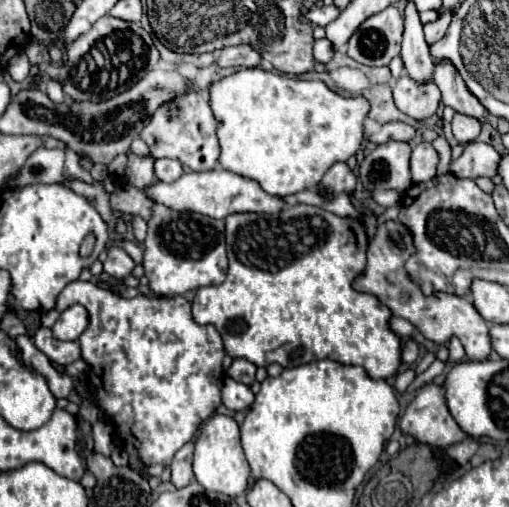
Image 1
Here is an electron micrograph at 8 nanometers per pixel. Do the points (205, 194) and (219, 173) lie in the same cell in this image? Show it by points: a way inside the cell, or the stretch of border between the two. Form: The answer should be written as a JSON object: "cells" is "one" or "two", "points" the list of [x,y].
{"cells":"one","points":[[211,185]]}

